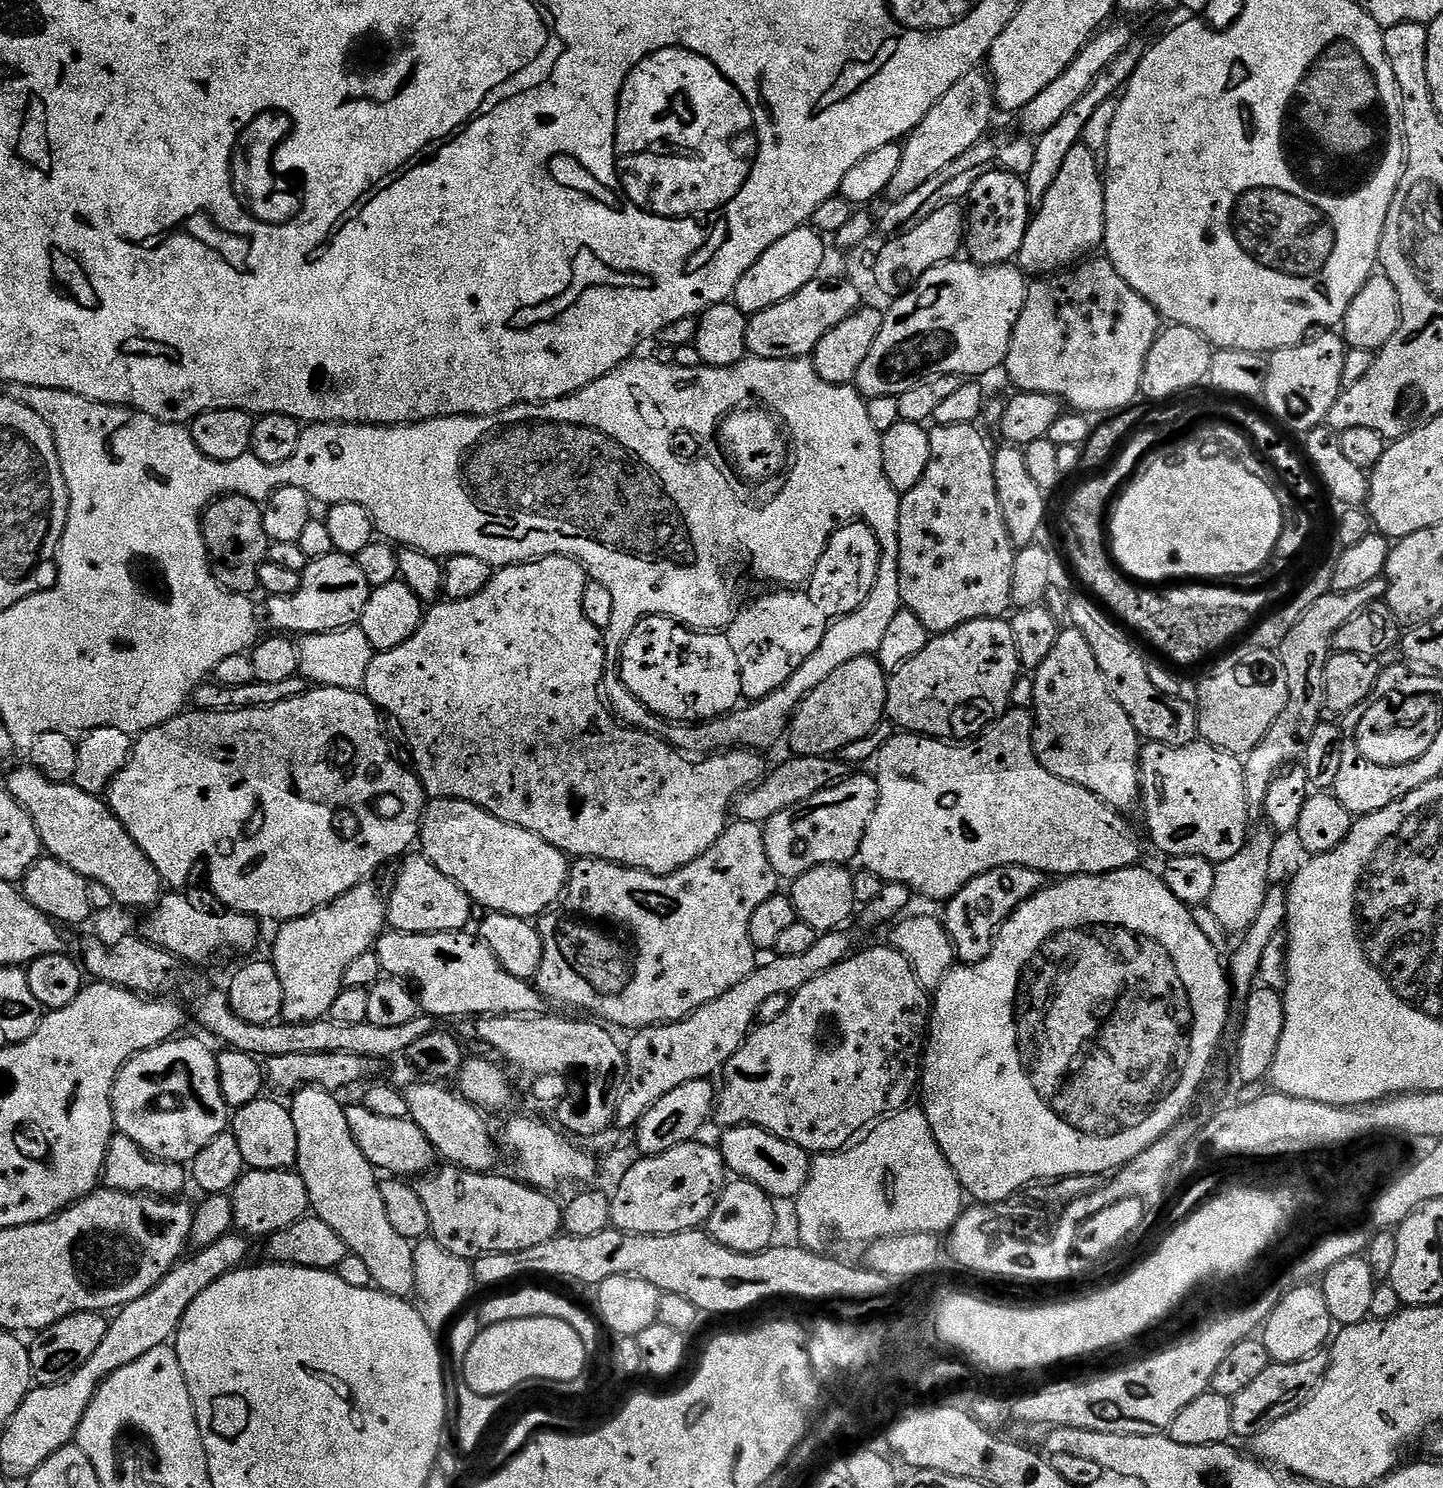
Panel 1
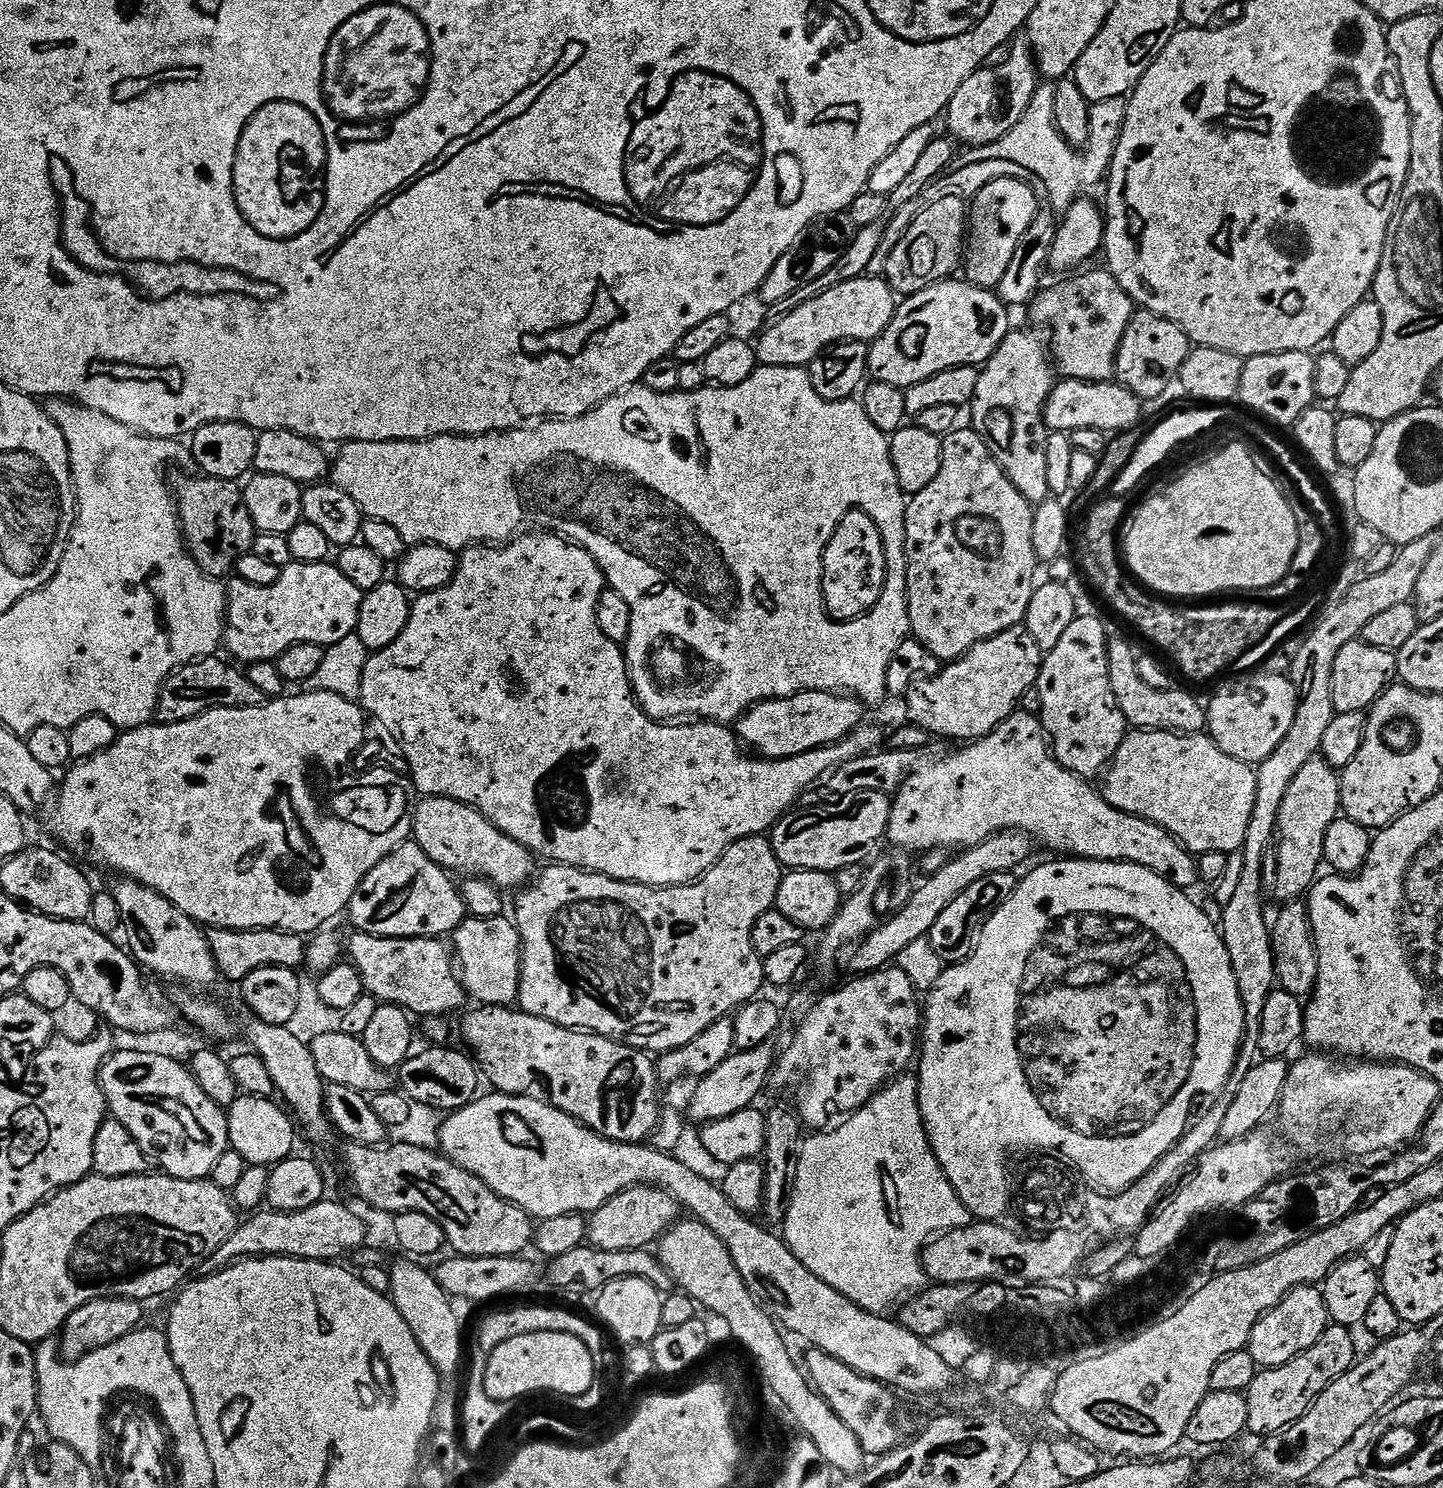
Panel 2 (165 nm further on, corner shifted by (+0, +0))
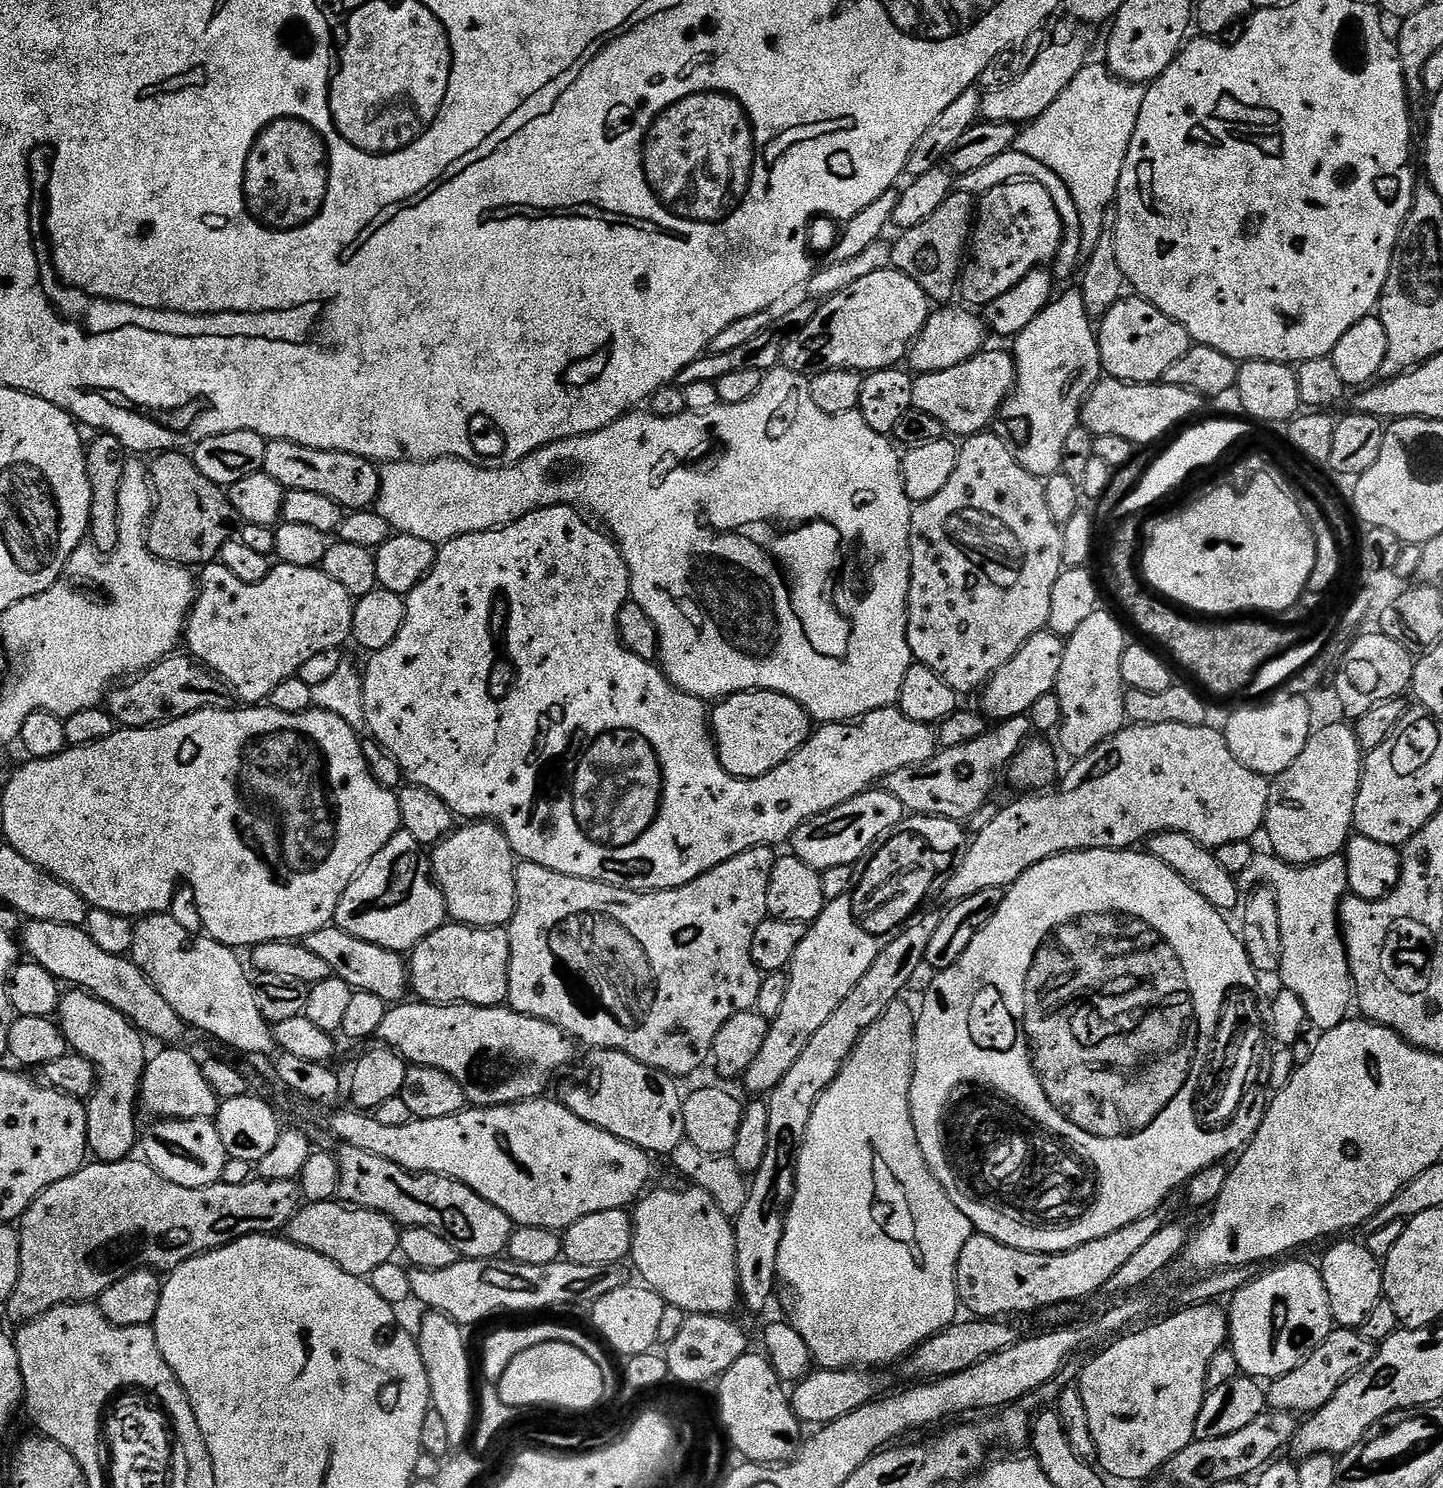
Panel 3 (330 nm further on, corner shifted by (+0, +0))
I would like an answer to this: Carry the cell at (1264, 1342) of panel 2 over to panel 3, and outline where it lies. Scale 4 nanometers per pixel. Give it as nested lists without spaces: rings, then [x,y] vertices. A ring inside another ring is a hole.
[[[1291,1260],[1269,1267],[1272,1268],[1269,1272],[1268,1269],[1261,1271],[1256,1279],[1242,1286],[1242,1290],[1230,1297],[1229,1304],[1232,1305],[1227,1305],[1226,1308],[1228,1339],[1234,1358],[1238,1358],[1241,1373],[1264,1382],[1271,1382],[1279,1376],[1290,1374],[1290,1370],[1301,1364],[1334,1330],[1330,1298],[1326,1294],[1319,1267],[1315,1263],[1303,1264],[1300,1260]]]

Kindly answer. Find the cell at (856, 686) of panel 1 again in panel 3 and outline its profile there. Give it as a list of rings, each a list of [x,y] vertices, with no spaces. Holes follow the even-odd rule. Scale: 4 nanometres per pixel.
[[[757,690],[725,696],[711,709],[710,727],[712,739],[716,741],[716,753],[720,755],[720,765],[732,776],[757,780],[762,774],[782,766],[782,762],[809,740],[814,731],[814,721],[803,706],[794,702],[794,698]]]

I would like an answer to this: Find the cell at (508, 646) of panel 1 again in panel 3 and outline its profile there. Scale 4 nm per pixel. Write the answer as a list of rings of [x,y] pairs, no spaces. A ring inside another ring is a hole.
[[[555,504],[549,508],[534,510],[530,514],[523,516],[521,520],[515,520],[513,524],[508,524],[504,528],[494,528],[490,532],[462,534],[458,538],[447,540],[445,544],[439,545],[436,561],[430,570],[430,574],[418,586],[414,586],[414,590],[408,593],[404,601],[404,621],[402,622],[402,630],[398,630],[398,638],[394,638],[394,642],[390,642],[390,646],[371,653],[367,657],[368,665],[362,668],[367,731],[369,733],[372,731],[370,733],[371,739],[387,755],[396,760],[403,772],[403,779],[408,784],[417,784],[419,788],[425,788],[434,794],[438,794],[438,798],[442,798],[444,805],[457,817],[468,816],[464,818],[479,818],[484,822],[495,822],[499,824],[510,842],[512,851],[516,853],[521,861],[537,864],[538,866],[546,866],[558,874],[566,874],[574,878],[597,880],[615,888],[629,888],[631,892],[661,892],[662,890],[670,890],[678,886],[686,886],[690,882],[694,882],[694,878],[698,878],[702,874],[714,870],[714,866],[718,866],[722,862],[726,862],[746,850],[761,846],[777,846],[776,844],[782,843],[783,840],[784,843],[791,841],[792,835],[796,833],[798,826],[802,826],[802,822],[806,822],[823,812],[834,810],[834,806],[842,806],[842,802],[850,802],[850,798],[869,791],[875,785],[872,784],[875,780],[876,783],[883,781],[884,777],[892,774],[894,770],[902,770],[902,766],[914,766],[918,762],[926,762],[931,756],[936,755],[938,751],[937,729],[930,724],[914,722],[914,718],[906,718],[906,714],[902,714],[899,707],[893,706],[874,710],[870,714],[863,716],[859,722],[820,724],[813,731],[809,740],[786,762],[782,762],[782,766],[778,766],[774,770],[762,774],[757,780],[743,780],[737,776],[730,775],[720,765],[720,755],[716,753],[716,741],[712,739],[710,712],[706,707],[705,701],[699,700],[697,696],[686,694],[680,688],[675,688],[668,681],[663,671],[653,661],[638,658],[638,654],[631,652],[620,640],[620,635],[618,634],[618,610],[622,610],[622,606],[629,603],[632,590],[632,576],[628,573],[628,567],[622,558],[620,548],[616,545],[611,535],[607,531],[601,530],[595,523],[593,523],[594,525],[587,524],[584,519],[586,519],[586,516],[581,509],[571,507],[567,504]]]

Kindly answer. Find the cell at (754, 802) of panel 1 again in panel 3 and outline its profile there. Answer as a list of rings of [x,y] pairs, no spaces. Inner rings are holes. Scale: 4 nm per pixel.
[[[1027,715],[1015,716],[1009,720],[1001,720],[984,735],[974,738],[973,741],[963,742],[960,746],[953,748],[941,747],[936,755],[931,756],[926,762],[918,762],[914,766],[902,766],[902,770],[894,770],[882,781],[883,791],[894,794],[898,802],[909,813],[941,820],[954,820],[957,822],[968,822],[971,816],[976,816],[984,808],[984,803],[992,796],[992,791],[1000,784],[1000,779],[1005,779],[1012,760],[1020,749],[1028,743],[1033,735],[1034,729]]]

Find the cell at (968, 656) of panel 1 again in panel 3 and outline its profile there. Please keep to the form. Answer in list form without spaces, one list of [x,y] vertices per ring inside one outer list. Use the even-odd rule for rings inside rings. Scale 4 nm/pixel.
[[[1045,630],[1034,634],[1026,646],[1022,646],[1022,650],[1018,650],[1018,654],[1014,654],[1014,658],[1010,658],[1010,662],[999,668],[984,685],[984,697],[980,700],[981,706],[979,705],[983,715],[989,721],[999,722],[1028,714],[1034,702],[1055,689],[1058,670],[1062,670],[1064,645],[1065,641],[1053,632]]]

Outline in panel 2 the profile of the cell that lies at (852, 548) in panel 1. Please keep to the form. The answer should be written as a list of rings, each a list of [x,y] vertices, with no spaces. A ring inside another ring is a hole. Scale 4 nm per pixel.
[[[852,509],[843,516],[834,538],[824,548],[823,602],[829,616],[840,623],[871,613],[880,601],[887,576],[887,547],[877,523],[864,511]]]

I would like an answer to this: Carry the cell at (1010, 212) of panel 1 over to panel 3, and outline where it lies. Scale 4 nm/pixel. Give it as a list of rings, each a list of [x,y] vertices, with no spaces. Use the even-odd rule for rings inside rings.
[[[1028,179],[996,186],[979,197],[970,247],[958,281],[958,296],[968,306],[983,306],[994,302],[994,298],[1002,298],[1030,270],[1052,262],[1062,240],[1062,218],[1044,186]]]

